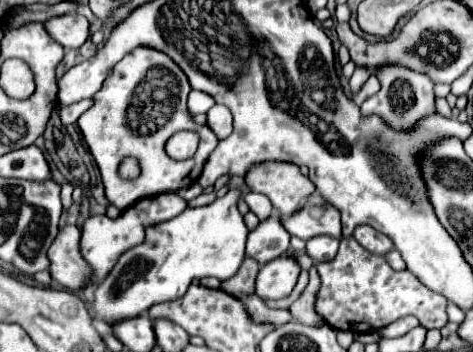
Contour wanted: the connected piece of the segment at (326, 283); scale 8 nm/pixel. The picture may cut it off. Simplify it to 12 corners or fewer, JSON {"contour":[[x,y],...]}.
{"contour":[[342,239],[318,263],[314,311],[370,333],[414,315],[448,323],[448,301],[408,269]]}

